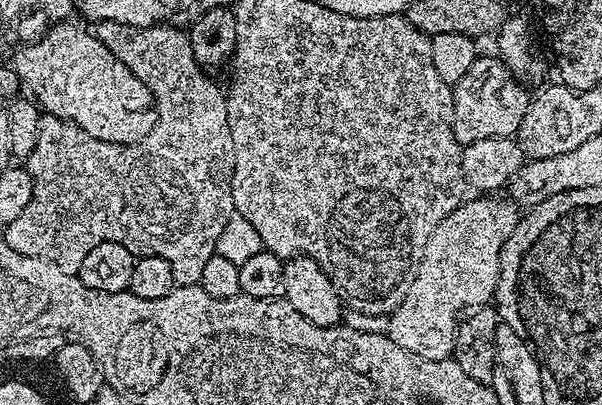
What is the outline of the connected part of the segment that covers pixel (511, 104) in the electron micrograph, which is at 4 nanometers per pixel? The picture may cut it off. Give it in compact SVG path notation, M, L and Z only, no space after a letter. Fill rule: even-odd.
M479 55L468 67L464 79L452 86L452 131L461 146L476 143L476 139L514 137L532 100L531 90L497 56Z

